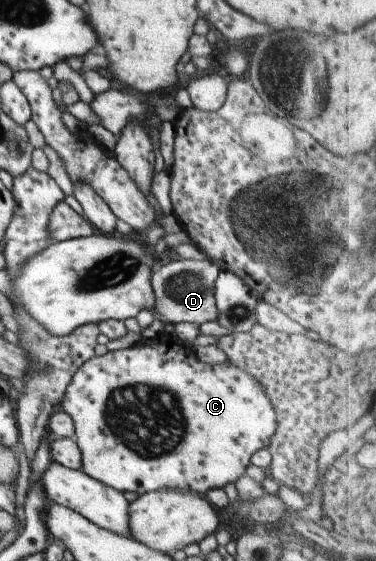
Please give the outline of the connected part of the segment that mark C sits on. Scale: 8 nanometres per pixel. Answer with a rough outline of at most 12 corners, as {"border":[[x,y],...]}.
{"border":[[174,333],[95,354],[60,408],[80,472],[206,496],[274,410]]}

